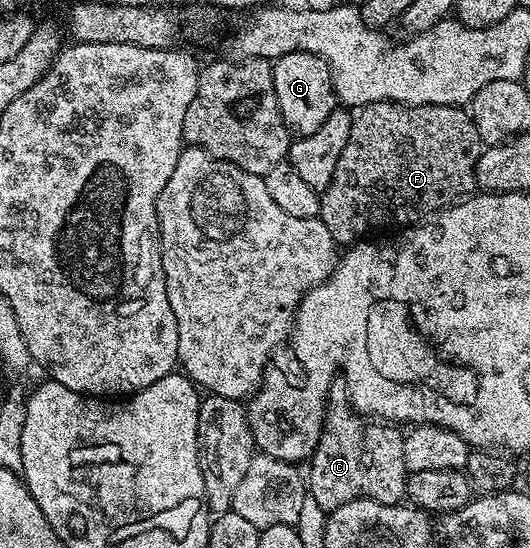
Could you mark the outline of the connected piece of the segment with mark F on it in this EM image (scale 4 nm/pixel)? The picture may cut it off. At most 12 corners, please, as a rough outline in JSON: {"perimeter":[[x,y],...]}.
{"perimeter":[[465,106],[354,115],[320,218],[335,244],[469,196]]}

